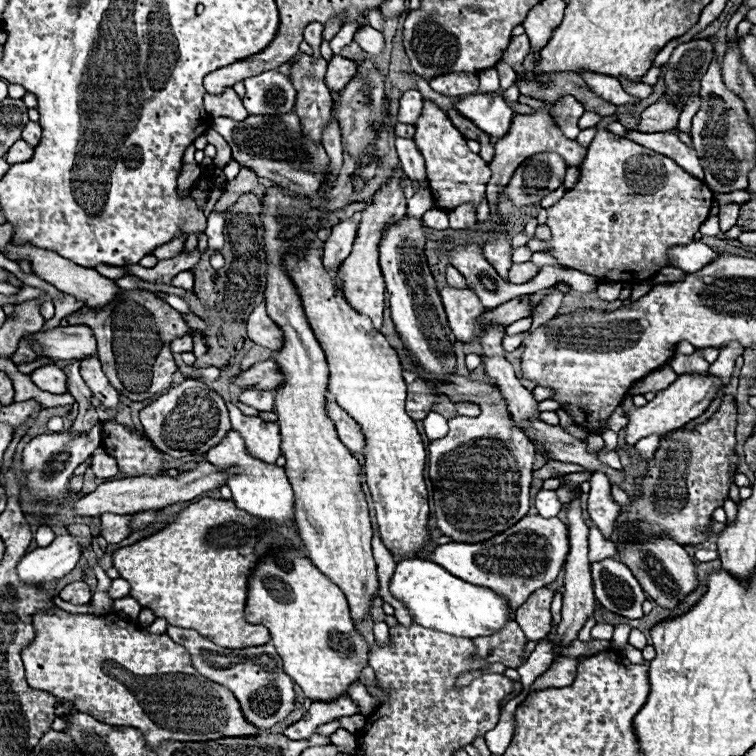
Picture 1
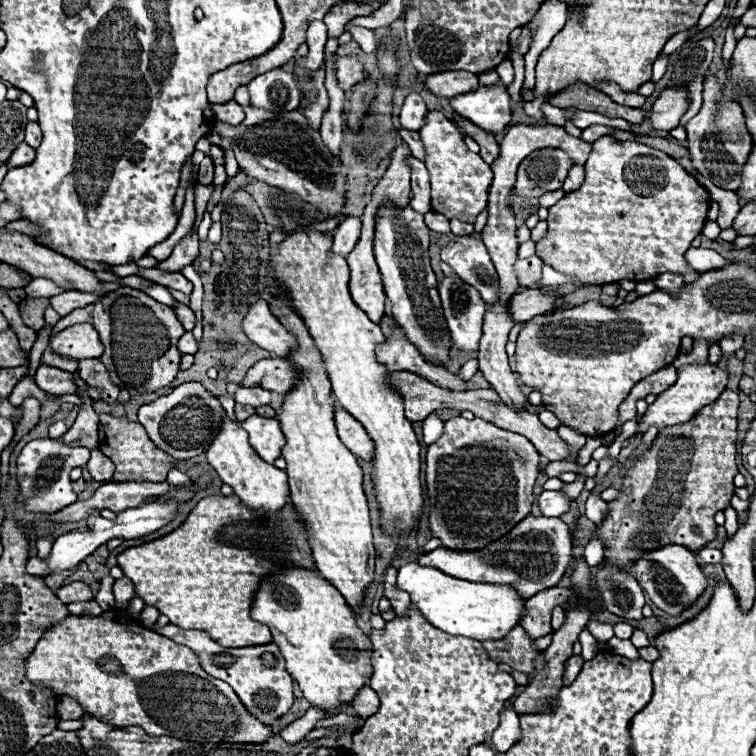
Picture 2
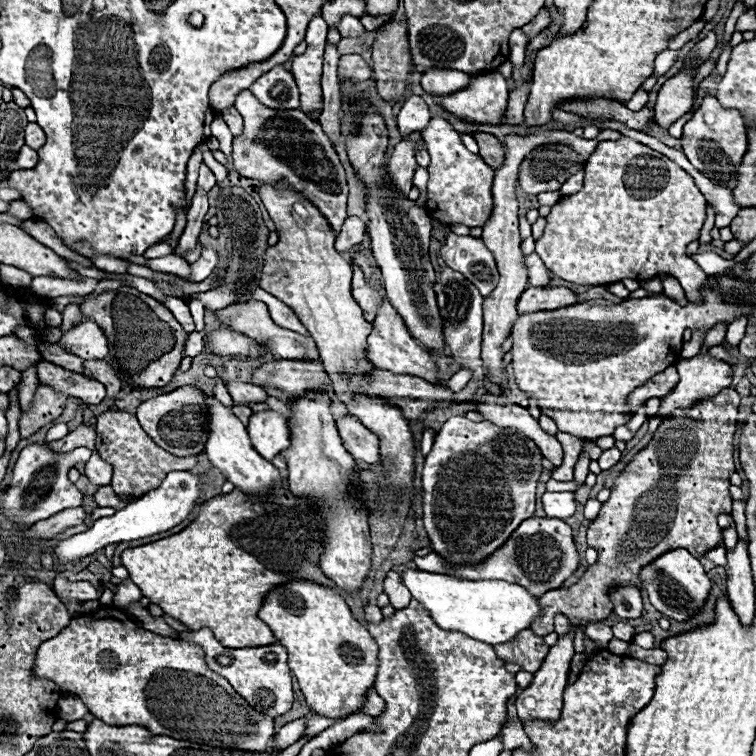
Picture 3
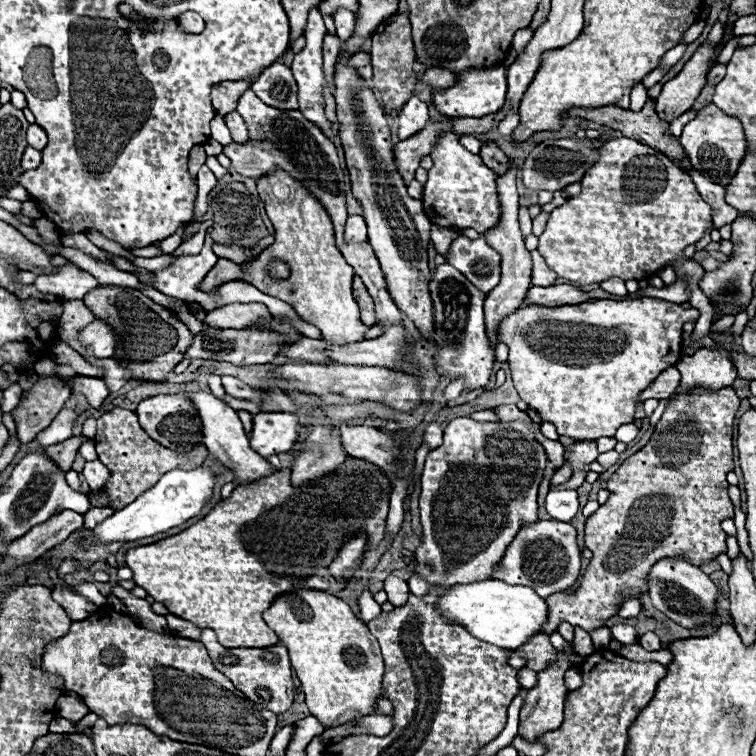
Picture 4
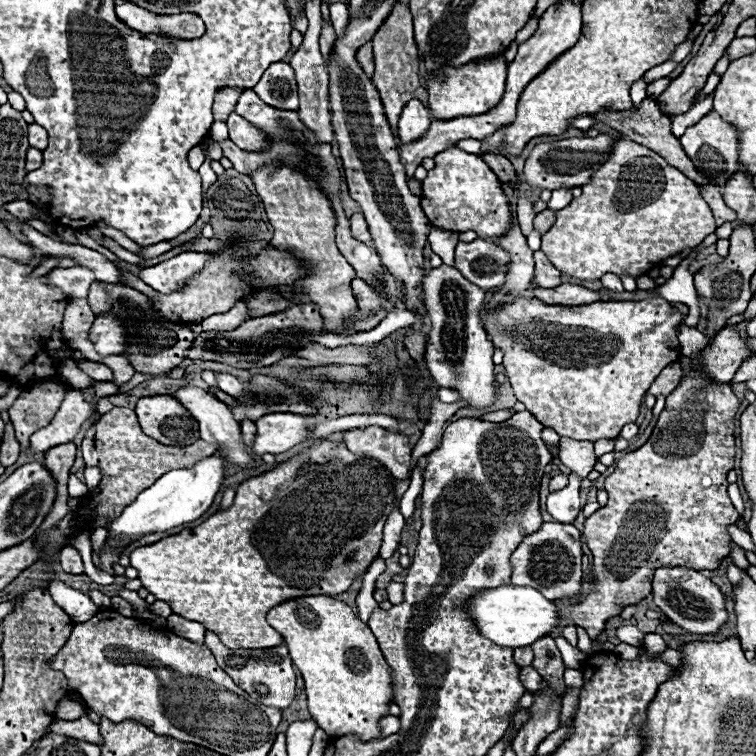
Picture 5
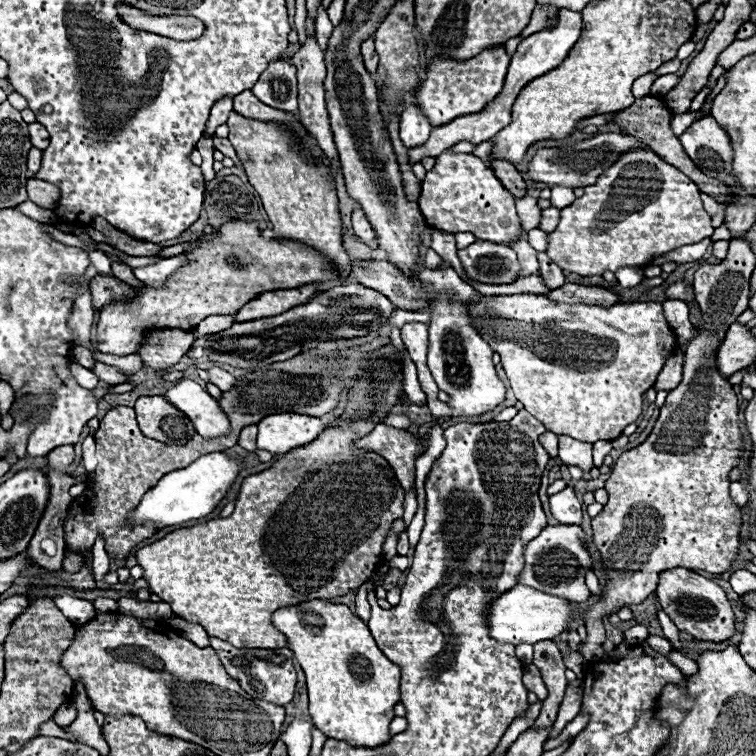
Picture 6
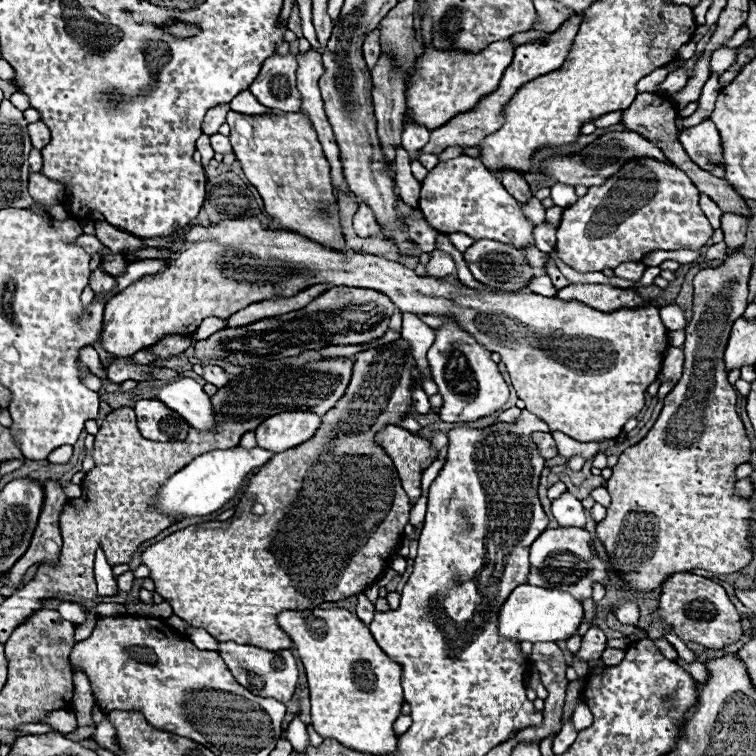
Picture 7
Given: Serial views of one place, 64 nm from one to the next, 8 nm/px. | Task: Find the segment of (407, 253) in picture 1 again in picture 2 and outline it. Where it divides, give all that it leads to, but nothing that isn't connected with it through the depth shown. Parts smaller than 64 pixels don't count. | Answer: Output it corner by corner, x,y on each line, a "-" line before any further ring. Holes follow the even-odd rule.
392,206
380,210
374,234
374,254
384,280
386,296
392,304
392,318
428,362
444,366
450,360
452,338
436,290
436,276
430,266
428,244
430,230
424,224
422,214
412,212
408,206
404,210
392,210

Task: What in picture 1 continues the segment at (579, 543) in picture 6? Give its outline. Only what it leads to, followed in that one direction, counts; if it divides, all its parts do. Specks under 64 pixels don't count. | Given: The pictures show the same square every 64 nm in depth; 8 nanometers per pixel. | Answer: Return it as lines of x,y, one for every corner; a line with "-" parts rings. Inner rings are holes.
524,516
506,532
496,534
484,542
442,544
428,560
444,566
444,570
466,582
504,596
504,600
508,600
508,608
514,612
532,592
556,580
562,564
566,562
568,548
568,526
564,522
558,518

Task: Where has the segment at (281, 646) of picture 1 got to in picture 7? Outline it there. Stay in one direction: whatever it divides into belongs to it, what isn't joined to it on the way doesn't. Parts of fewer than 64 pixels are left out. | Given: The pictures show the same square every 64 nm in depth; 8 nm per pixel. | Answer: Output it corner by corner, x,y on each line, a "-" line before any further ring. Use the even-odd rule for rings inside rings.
318,606
310,610
284,610
276,616
278,626
290,636
294,642
298,656
308,674
310,702
312,702
312,726
322,738
334,738
340,744
362,750
368,754
394,754
396,752
396,732
392,728
394,720
400,716
402,686
400,674
402,668
392,662
380,646
374,642
368,626
356,618
356,614
346,608
330,608
322,610

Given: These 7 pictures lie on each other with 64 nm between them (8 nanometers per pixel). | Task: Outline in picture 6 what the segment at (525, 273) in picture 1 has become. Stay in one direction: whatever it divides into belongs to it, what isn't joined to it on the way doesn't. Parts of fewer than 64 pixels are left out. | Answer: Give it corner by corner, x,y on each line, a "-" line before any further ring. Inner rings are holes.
538,252
538,262
540,262
540,278
544,280
544,284
550,288
550,290
554,290
554,288
560,288
560,286
564,286
564,274
562,274
562,270
554,264
554,262
550,262
550,258
544,254
544,252

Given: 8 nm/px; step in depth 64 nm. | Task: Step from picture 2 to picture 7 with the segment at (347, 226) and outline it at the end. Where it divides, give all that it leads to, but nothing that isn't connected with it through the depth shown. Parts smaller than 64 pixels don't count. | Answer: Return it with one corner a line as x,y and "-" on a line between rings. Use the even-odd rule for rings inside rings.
358,206
358,212
354,214
354,230
356,230
356,234
358,236
362,236
362,238
370,238
370,236
374,236
376,232
380,232
380,226
378,226
378,222
374,220
374,216
372,216
372,212
368,210
368,206

